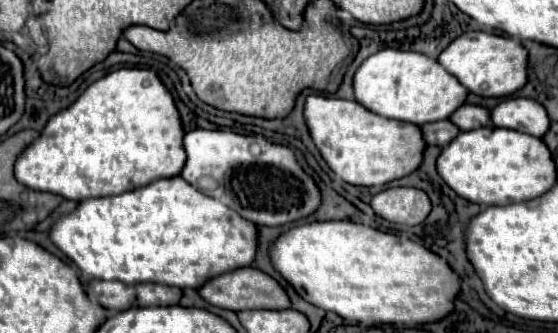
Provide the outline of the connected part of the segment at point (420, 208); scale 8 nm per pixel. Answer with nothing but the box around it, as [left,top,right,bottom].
[370,188,430,226]

